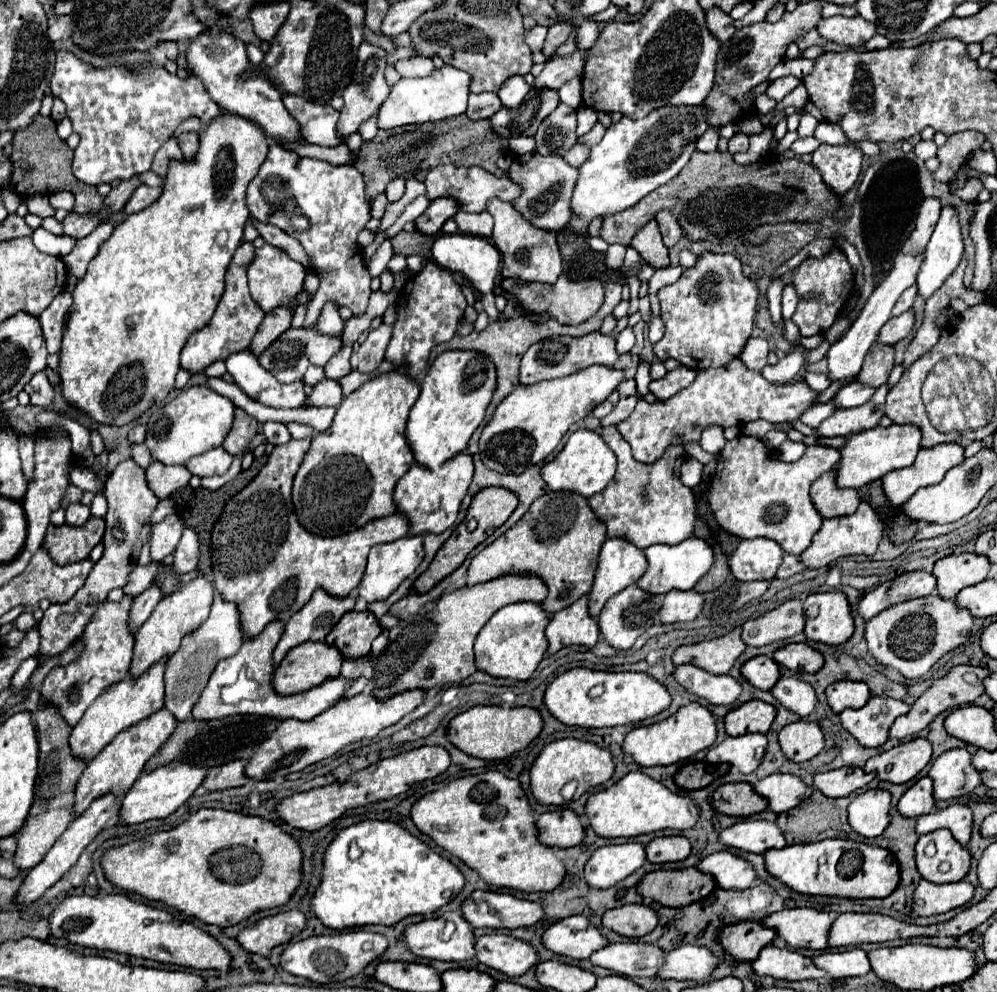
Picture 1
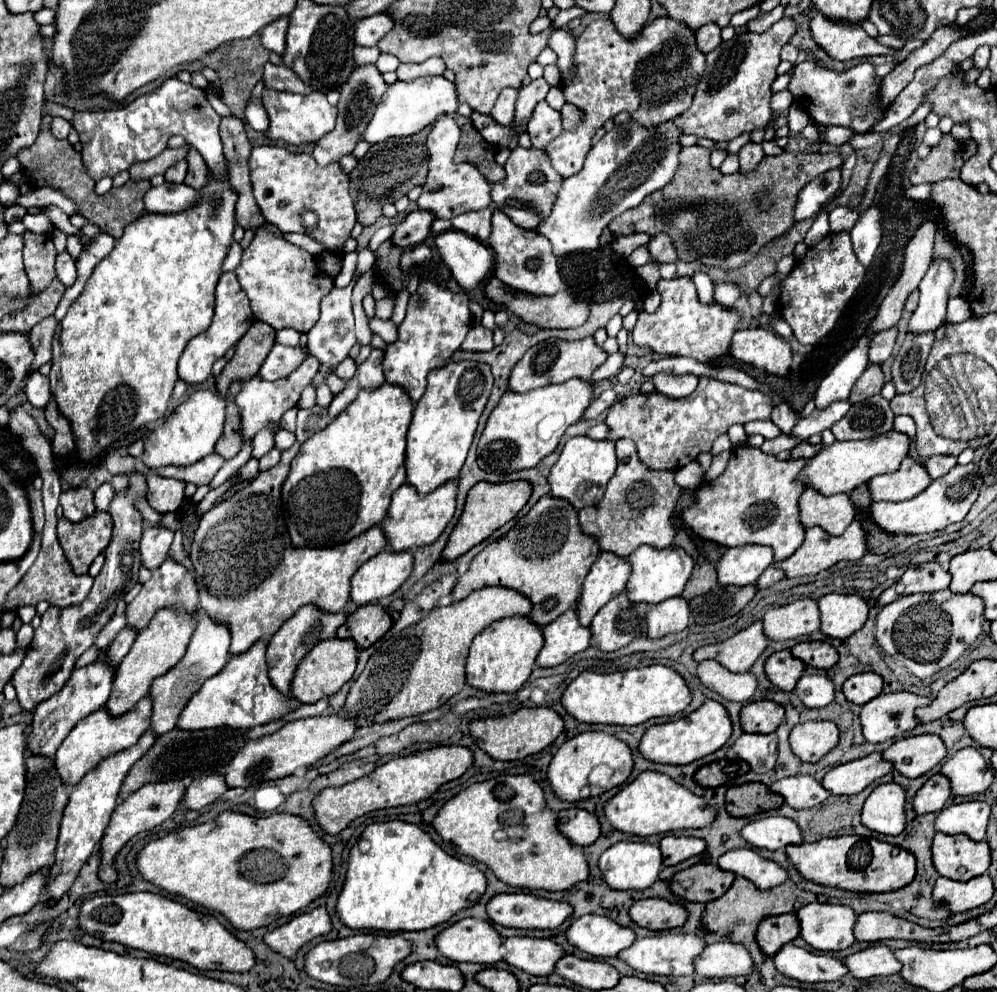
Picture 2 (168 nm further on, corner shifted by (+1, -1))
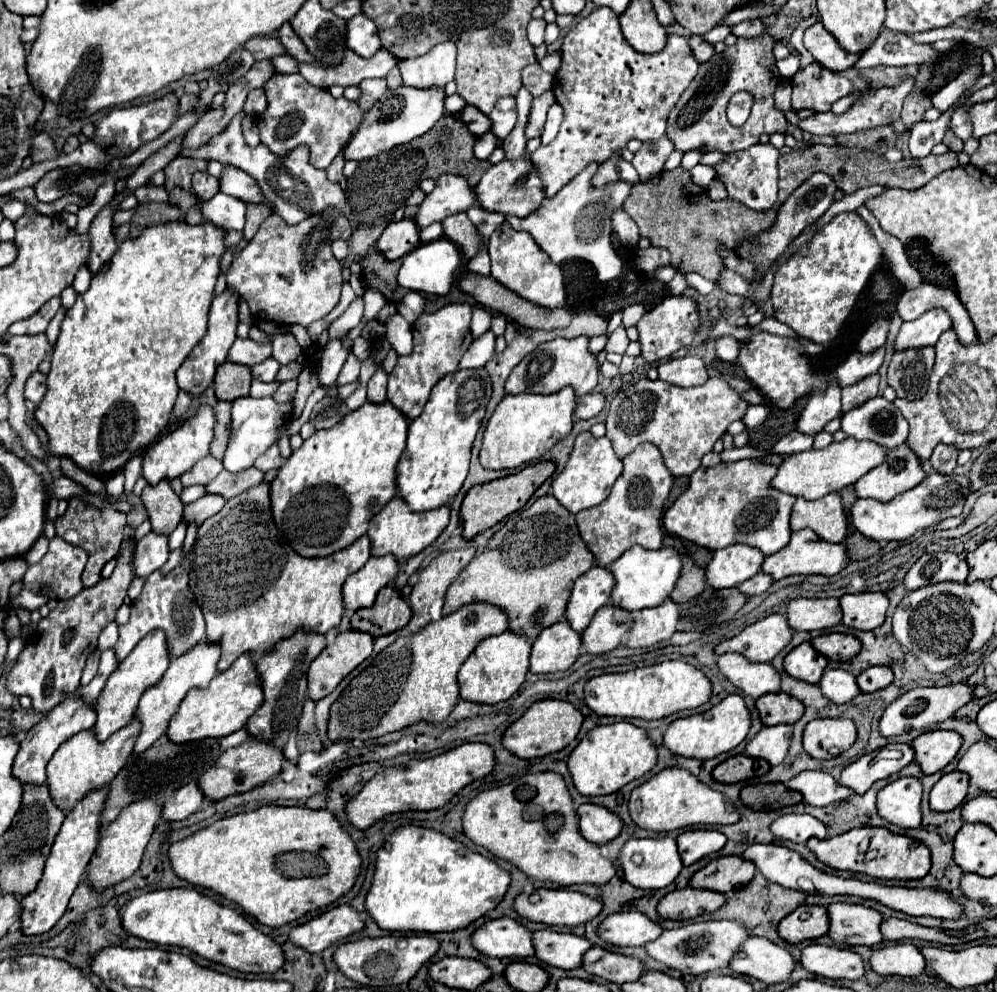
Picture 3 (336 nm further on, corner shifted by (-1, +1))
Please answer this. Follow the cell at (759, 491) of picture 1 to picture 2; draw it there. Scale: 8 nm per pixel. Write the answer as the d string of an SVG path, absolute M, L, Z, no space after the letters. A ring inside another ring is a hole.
M748 444L736 446L732 450L726 470L716 480L704 482L696 490L696 504L686 508L686 512L682 514L682 520L698 536L706 540L714 540L722 546L744 546L744 544L770 546L774 550L774 560L782 562L784 558L790 558L800 548L806 534L806 528L800 522L800 508L798 508L798 500L806 488L806 484L798 480L798 474L802 472L804 466L806 466L804 458L780 462L776 456L764 454L760 448L752 448Z

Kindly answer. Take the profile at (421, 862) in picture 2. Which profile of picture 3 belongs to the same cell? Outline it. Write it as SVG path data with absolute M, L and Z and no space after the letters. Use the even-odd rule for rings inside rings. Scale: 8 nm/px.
M402 826L378 850L374 884L366 908L382 930L454 932L498 906L510 886L510 872L442 832Z

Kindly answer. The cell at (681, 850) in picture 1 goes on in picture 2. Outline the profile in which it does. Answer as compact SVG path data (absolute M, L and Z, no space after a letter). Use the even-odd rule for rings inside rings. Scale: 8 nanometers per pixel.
M666 836L660 840L660 852L664 858L664 866L674 866L704 852L704 840L686 836Z

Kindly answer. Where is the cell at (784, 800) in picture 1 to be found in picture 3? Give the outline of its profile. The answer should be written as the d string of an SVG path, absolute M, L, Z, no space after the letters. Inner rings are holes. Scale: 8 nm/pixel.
M822 770L814 772L802 772L798 778L792 778L786 782L788 788L800 792L804 796L804 802L810 806L828 806L828 804L838 804L854 794L854 790L840 786L836 778Z

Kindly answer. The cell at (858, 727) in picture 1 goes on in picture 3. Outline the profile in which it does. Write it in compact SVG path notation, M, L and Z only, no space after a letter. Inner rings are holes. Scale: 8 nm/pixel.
M966 682L950 684L950 686L944 686L944 688L914 688L914 690L906 692L904 696L896 698L884 710L884 714L880 718L880 732L884 736L898 736L898 734L904 734L904 732L910 732L910 730L928 728L936 722L942 722L942 720L950 718L956 710L966 706L972 698L974 698L974 688L968 686Z

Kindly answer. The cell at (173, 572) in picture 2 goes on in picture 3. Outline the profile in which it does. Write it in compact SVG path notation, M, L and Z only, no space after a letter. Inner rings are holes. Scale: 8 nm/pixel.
M182 566L174 568L168 574L162 574L162 572L150 574L146 578L142 594L138 596L138 600L132 602L130 608L132 608L130 620L124 626L120 626L120 638L114 646L118 662L122 662L148 632L158 628L164 630L166 634L166 646L168 646L170 658L178 658L188 650L192 650L196 644L204 642L204 616L188 586L188 574Z

